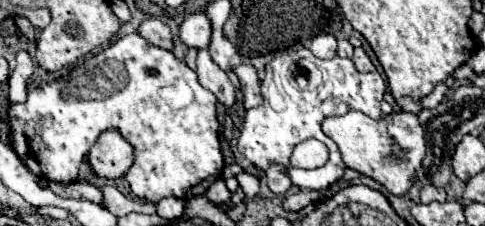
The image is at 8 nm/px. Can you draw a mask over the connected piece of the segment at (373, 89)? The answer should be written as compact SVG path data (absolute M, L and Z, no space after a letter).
M300 51L288 53L284 57L278 57L266 65L266 75L262 79L262 95L264 103L260 107L252 107L246 111L240 139L238 139L238 151L252 161L258 169L266 169L270 161L288 165L292 149L314 137L328 145L330 159L326 165L316 169L296 169L292 167L290 179L300 189L314 189L314 191L326 191L330 189L338 179L344 175L344 161L340 159L340 149L332 139L328 139L322 131L322 121L326 117L344 115L350 109L368 113L372 119L380 119L380 101L382 93L386 91L384 79L380 73L360 73L356 71L356 65L350 59L332 57L332 59L318 59L304 57Z

